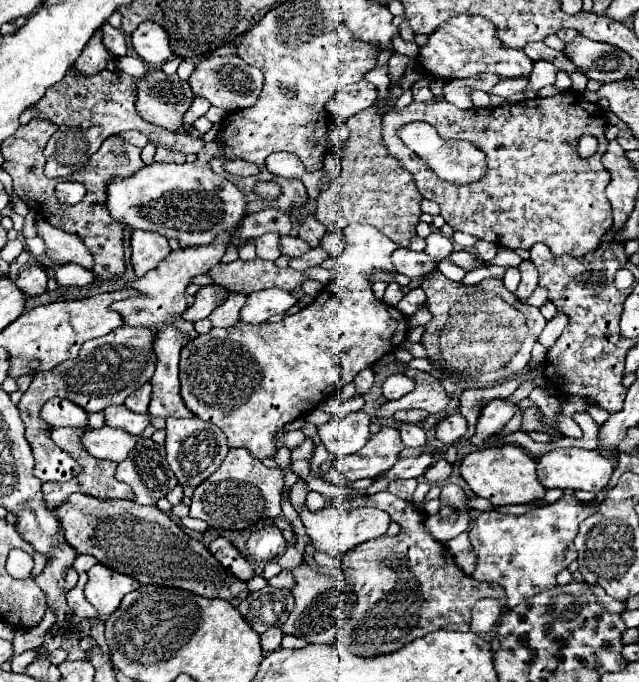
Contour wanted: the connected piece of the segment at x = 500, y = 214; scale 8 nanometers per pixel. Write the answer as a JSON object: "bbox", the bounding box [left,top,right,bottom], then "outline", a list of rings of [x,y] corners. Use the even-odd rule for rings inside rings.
{"bbox":[383,91,613,257],"outline":[[[565,91],[563,95],[555,97],[535,97],[525,99],[521,103],[503,103],[499,107],[489,109],[459,109],[447,101],[429,101],[429,103],[411,103],[405,109],[399,111],[387,111],[383,115],[383,143],[387,151],[401,163],[403,169],[411,171],[413,181],[423,195],[423,199],[435,201],[441,209],[441,215],[447,225],[453,227],[453,231],[469,233],[477,239],[495,243],[497,247],[507,249],[531,249],[535,243],[545,243],[553,255],[571,255],[571,257],[583,257],[587,253],[593,253],[601,241],[603,235],[611,231],[613,217],[611,217],[611,203],[605,197],[605,187],[609,185],[609,173],[605,169],[595,169],[593,165],[601,165],[601,155],[607,147],[605,133],[605,115],[597,115],[599,107],[583,95],[575,91]],[[409,121],[427,121],[431,123],[437,133],[445,139],[467,139],[475,143],[479,149],[487,153],[489,169],[483,179],[471,183],[471,185],[453,185],[443,183],[439,177],[433,175],[425,163],[403,145],[403,141],[397,137],[397,129]],[[581,135],[593,135],[599,141],[599,149],[593,157],[579,157],[577,155],[577,141]]]}

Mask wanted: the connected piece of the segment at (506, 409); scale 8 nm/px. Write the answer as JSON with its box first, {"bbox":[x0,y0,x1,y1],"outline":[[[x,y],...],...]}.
{"bbox":[471,399,519,447],"outline":[[[493,399],[487,403],[481,411],[481,417],[477,421],[477,431],[471,437],[471,443],[477,447],[485,447],[489,441],[495,439],[495,435],[501,431],[501,427],[517,413],[519,405],[509,399]]]}

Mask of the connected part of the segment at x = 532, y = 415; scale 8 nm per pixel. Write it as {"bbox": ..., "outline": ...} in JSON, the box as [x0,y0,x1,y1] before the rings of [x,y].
{"bbox":[521,407,541,433],"outline":[[[527,407],[523,409],[523,419],[521,419],[521,431],[531,433],[531,431],[541,431],[541,409],[539,407]]]}

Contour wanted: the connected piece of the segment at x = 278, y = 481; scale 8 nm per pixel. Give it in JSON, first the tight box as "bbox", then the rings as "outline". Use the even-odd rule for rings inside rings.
{"bbox":[191,449,285,531],"outline":[[[229,449],[219,471],[201,483],[191,497],[191,517],[203,519],[217,531],[241,531],[259,521],[281,517],[281,501],[285,497],[285,471],[281,467],[269,469],[259,459],[251,457],[247,449]]]}

